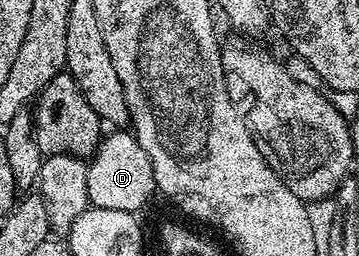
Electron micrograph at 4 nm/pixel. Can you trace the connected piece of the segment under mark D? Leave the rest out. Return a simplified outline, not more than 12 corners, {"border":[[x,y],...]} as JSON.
{"border":[[108,133],[87,163],[89,203],[139,213],[157,191],[135,133]]}

